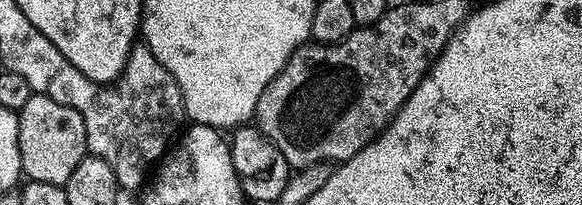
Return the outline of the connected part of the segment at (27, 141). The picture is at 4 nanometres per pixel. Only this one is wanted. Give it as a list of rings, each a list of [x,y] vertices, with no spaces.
[[[34,95],[19,112],[19,161],[26,180],[47,181],[47,185],[64,187],[75,173],[75,165],[87,154],[87,133],[83,117],[75,109],[46,95]]]

